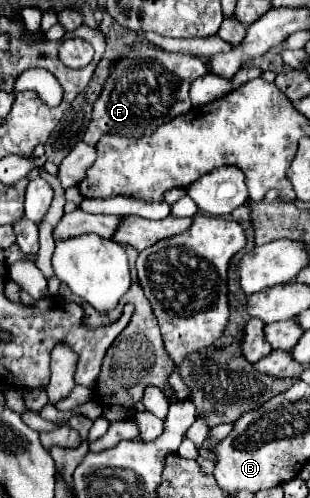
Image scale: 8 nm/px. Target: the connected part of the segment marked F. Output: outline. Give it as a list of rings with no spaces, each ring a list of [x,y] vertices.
[[[133,47],[111,71],[101,97],[93,105],[93,119],[87,127],[85,143],[97,145],[97,141],[107,133],[117,133],[135,139],[151,135],[159,125],[169,123],[177,115],[183,115],[191,109],[191,81],[207,73],[207,67],[193,55],[167,53],[149,47]]]

